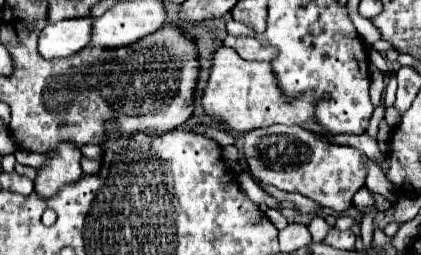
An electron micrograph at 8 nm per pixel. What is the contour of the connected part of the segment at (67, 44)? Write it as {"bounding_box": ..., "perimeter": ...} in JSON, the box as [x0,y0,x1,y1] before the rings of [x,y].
{"bounding_box":[39,17,93,59],"perimeter":[[[93,17],[65,19],[61,23],[49,23],[39,35],[39,53],[45,59],[69,57],[91,41]]]}

